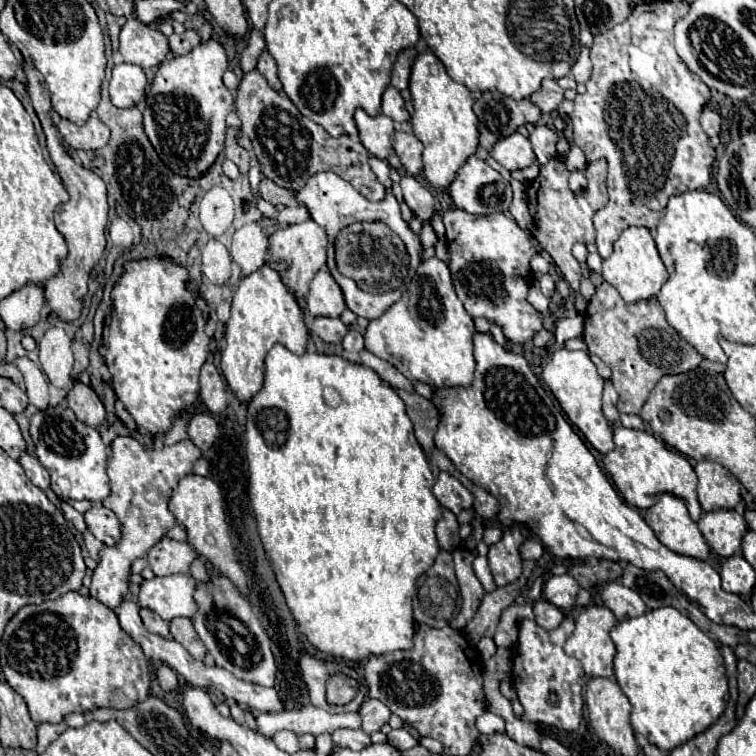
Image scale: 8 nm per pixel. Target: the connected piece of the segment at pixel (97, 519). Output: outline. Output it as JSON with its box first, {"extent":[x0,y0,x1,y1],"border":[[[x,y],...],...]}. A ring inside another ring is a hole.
{"extent":[84,503,120,545],"border":[[[94,503],[84,513],[84,521],[88,525],[88,531],[104,545],[116,545],[120,541],[120,521],[110,509],[102,507],[100,503]]]}

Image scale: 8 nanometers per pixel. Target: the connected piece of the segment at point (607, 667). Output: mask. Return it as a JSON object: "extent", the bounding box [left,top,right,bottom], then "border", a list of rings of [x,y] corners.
{"extent":[564,605,616,679],"border":[[[588,605],[582,609],[582,613],[576,619],[576,629],[570,635],[570,639],[564,645],[564,651],[572,657],[576,657],[586,675],[588,677],[604,677],[604,679],[612,679],[614,677],[614,655],[616,655],[616,647],[610,639],[610,629],[616,625],[614,613],[610,609],[606,609],[604,605]]]}

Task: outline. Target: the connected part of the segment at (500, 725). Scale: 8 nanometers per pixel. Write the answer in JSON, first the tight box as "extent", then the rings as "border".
{"extent":[476,711,504,735],"border":[[[486,711],[482,713],[478,719],[476,719],[476,727],[482,735],[492,735],[492,733],[504,733],[504,719],[492,711]]]}

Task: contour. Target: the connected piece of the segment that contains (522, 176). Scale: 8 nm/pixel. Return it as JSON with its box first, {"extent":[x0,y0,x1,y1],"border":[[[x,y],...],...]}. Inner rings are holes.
{"extent":[512,165,540,183],"border":[[[530,165],[530,167],[526,167],[526,169],[512,171],[512,177],[518,179],[518,181],[522,181],[522,183],[530,183],[530,181],[534,181],[534,179],[538,177],[538,171],[540,171],[538,165]]]}

